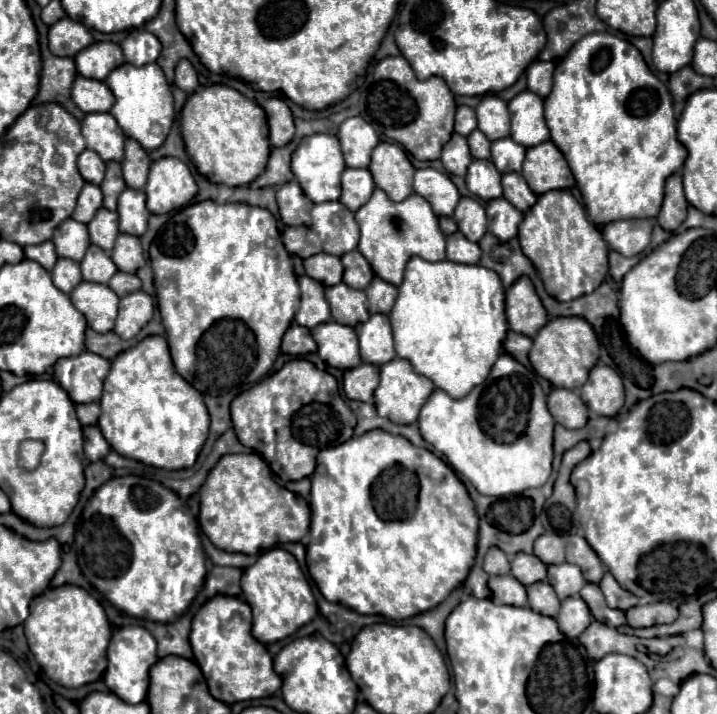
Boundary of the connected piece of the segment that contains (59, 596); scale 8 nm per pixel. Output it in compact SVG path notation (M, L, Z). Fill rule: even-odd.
M64 584L36 596L30 604L30 616L24 620L24 634L30 652L46 676L66 688L78 688L98 680L108 666L106 648L112 626L100 602L80 586Z

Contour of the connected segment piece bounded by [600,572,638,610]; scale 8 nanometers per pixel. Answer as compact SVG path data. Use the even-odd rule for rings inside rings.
M610 572L604 574L604 578L602 578L602 582L600 582L600 588L602 588L604 598L606 598L606 604L608 604L610 608L628 610L630 606L636 606L636 604L638 604L638 598L636 598L634 594L630 594L628 590L624 590Z

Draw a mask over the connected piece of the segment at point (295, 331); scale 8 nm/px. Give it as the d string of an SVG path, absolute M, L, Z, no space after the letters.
M292 324L290 330L282 338L282 352L292 354L292 356L316 352L316 342L314 342L310 330L306 330L304 326Z

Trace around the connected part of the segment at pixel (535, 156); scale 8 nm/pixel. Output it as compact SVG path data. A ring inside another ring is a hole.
M550 140L526 148L522 176L534 194L544 194L548 190L568 190L576 184L566 158Z

